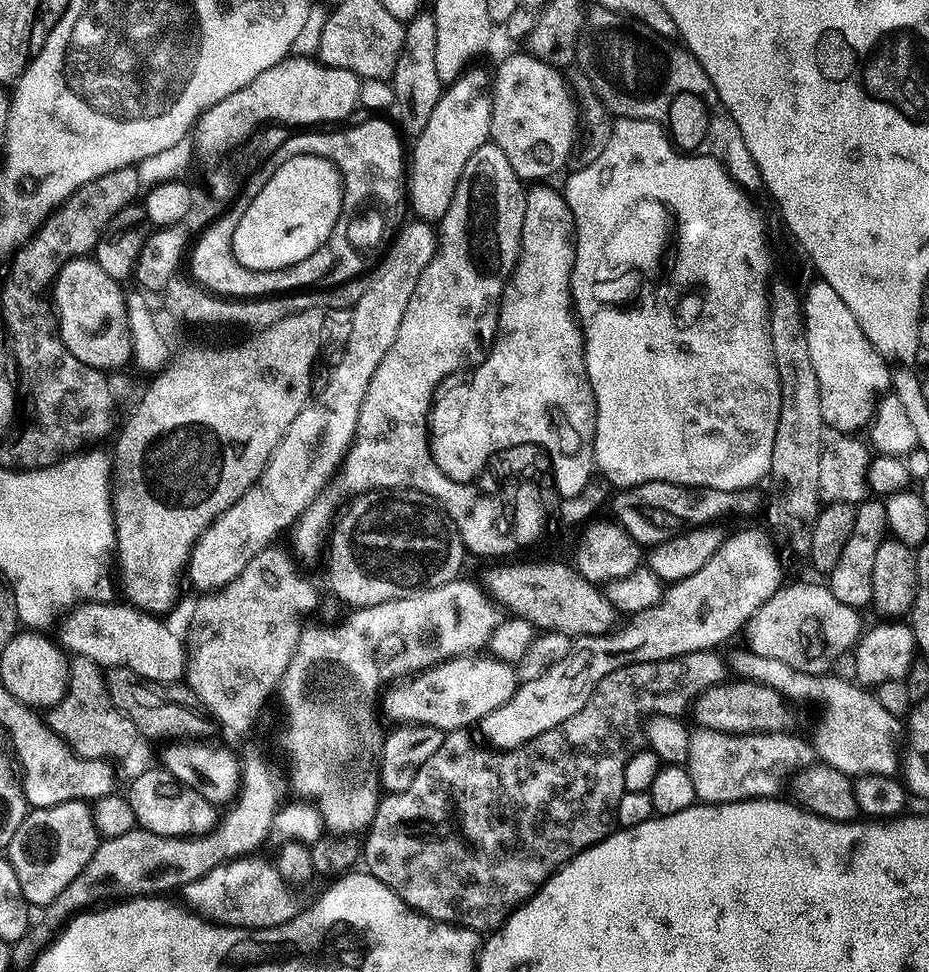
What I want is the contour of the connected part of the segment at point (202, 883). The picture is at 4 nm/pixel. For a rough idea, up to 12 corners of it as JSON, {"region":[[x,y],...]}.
{"region":[[271,859],[190,882],[187,903],[230,928],[273,928],[302,904]]}

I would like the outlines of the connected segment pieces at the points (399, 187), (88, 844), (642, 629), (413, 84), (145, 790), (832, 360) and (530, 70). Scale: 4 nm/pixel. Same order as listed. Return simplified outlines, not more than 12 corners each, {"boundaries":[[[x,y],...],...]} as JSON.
{"boundaries":[[[395,123],[316,130],[340,172],[327,283],[371,273],[406,220]],[[86,800],[32,808],[6,845],[29,905],[82,874],[102,835]],[[767,531],[606,636],[582,636],[478,731],[523,748],[635,662],[719,649],[782,586]],[[420,10],[404,25],[390,79],[405,133],[419,134],[442,85],[436,23]],[[159,767],[126,792],[139,827],[203,836],[217,805]],[[830,282],[803,289],[822,418],[867,429],[888,362]],[[501,62],[491,143],[525,182],[573,159],[578,100],[559,67]]]}

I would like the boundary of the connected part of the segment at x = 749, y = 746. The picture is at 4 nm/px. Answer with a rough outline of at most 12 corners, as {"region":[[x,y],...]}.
{"region":[[692,732],[701,804],[779,797],[817,763],[797,734]]}

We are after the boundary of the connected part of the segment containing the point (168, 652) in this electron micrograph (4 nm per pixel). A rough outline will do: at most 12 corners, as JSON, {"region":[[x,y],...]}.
{"region":[[131,603],[81,607],[62,644],[146,682],[185,679],[190,652]]}

